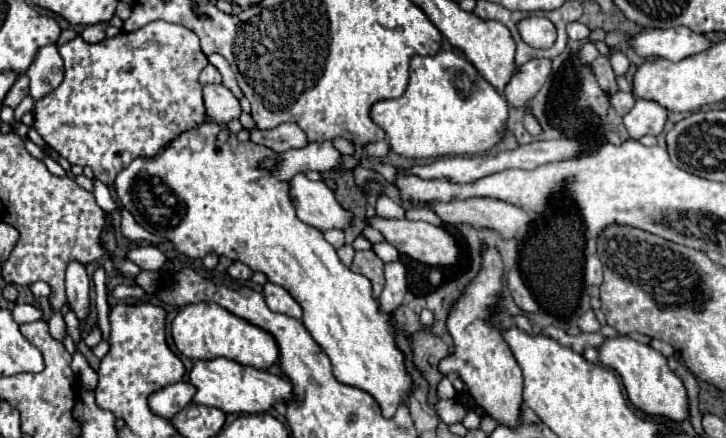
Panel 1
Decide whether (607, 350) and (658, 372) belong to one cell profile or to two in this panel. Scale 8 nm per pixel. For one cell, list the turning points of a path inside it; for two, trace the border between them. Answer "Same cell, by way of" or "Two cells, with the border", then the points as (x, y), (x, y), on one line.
Same cell, by way of (620, 353), (640, 370)

